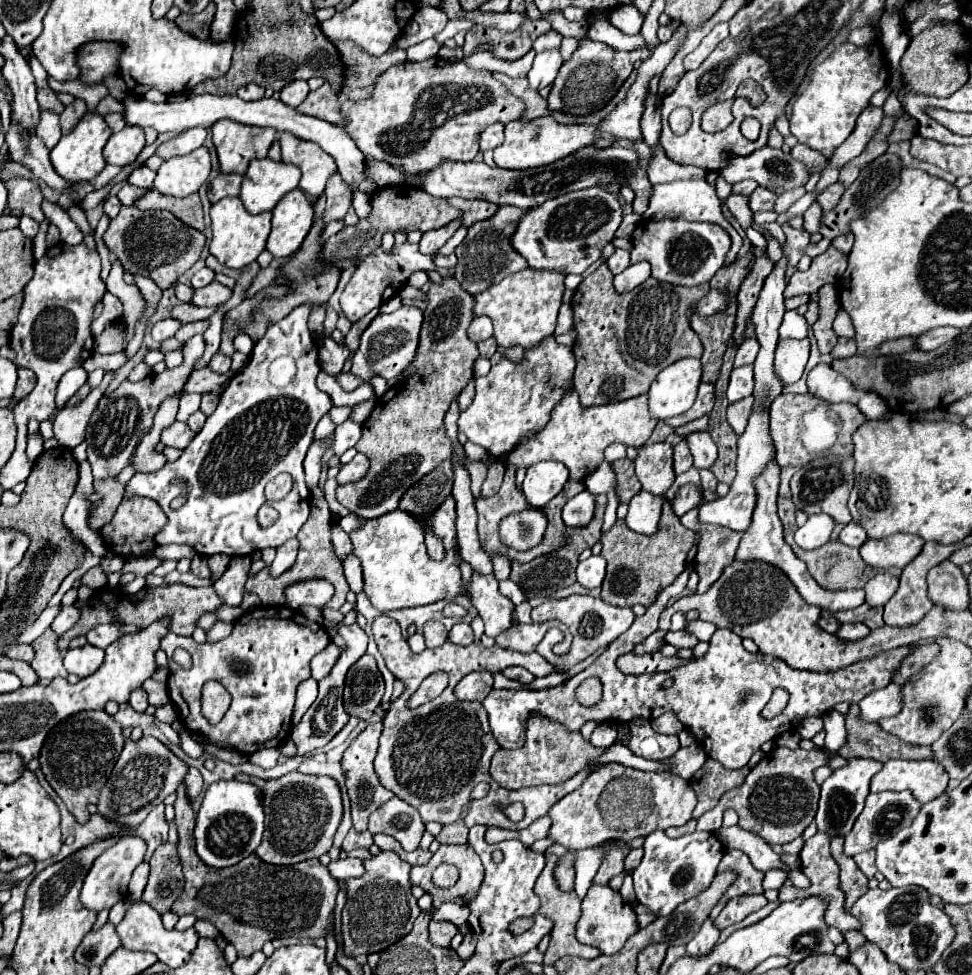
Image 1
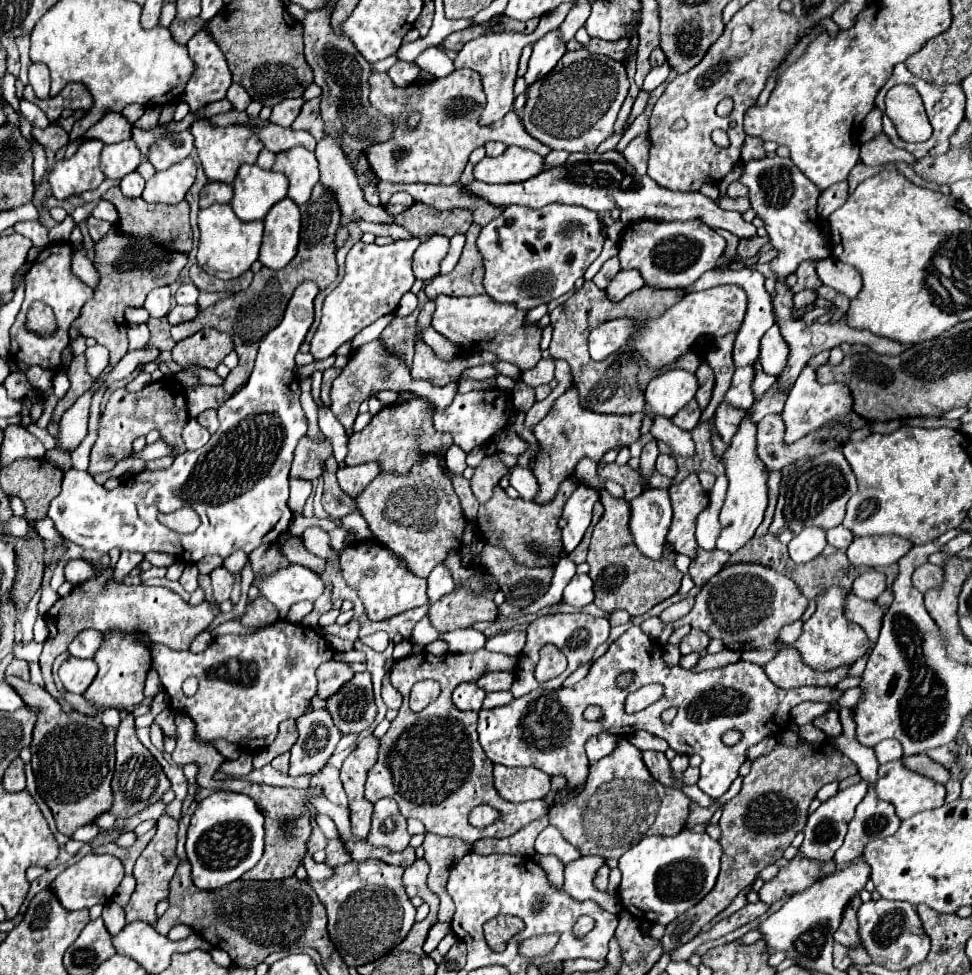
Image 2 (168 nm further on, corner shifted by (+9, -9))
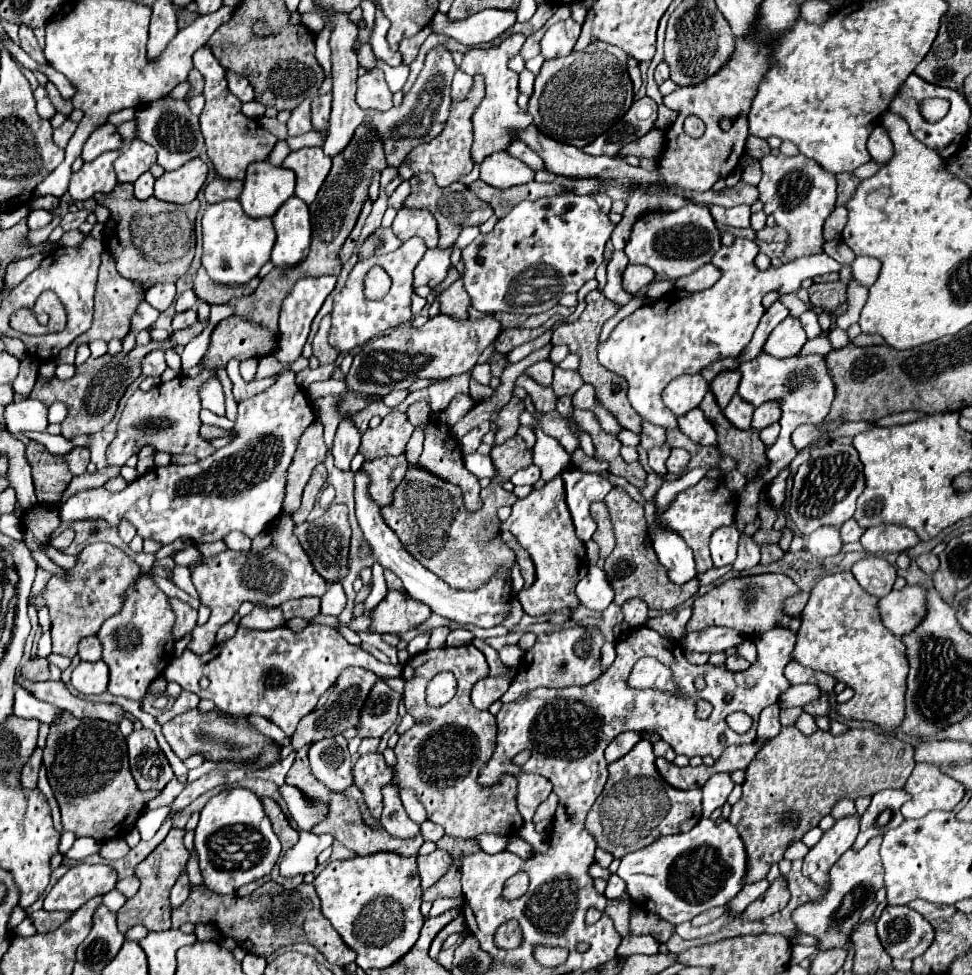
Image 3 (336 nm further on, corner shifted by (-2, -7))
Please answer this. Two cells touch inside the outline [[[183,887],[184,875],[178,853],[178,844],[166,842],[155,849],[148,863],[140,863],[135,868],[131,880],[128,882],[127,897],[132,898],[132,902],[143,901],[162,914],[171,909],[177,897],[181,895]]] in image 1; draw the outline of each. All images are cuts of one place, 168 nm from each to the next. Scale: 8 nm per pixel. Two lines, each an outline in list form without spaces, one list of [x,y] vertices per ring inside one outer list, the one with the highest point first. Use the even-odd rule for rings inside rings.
[[[163,843],[155,849],[148,865],[147,886],[140,901],[147,903],[159,914],[169,911],[182,893],[184,875],[178,853],[178,844]]]
[[[143,862],[140,863],[135,871],[133,871],[131,880],[128,882],[128,898],[132,898],[132,902],[139,901],[143,895],[143,890],[147,886],[150,865]]]

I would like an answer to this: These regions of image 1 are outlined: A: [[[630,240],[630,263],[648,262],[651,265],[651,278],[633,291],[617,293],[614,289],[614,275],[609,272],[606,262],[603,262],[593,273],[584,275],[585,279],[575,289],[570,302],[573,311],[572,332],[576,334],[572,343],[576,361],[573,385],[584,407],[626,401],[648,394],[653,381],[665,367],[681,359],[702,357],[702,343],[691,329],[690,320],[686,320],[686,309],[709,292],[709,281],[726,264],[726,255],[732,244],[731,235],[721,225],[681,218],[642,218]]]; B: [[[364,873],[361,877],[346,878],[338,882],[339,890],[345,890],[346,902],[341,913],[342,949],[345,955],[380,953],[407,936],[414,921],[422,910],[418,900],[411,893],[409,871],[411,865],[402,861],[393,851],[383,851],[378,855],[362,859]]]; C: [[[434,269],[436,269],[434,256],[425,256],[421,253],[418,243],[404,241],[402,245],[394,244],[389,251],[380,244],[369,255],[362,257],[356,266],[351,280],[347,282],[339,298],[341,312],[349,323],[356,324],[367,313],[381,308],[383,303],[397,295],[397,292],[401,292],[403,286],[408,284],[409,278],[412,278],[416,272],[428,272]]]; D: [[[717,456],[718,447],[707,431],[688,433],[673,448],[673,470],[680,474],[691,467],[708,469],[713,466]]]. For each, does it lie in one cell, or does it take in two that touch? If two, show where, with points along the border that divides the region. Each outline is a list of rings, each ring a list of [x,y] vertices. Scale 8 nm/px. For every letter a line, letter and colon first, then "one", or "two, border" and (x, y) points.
A: two, border (651, 277), (653, 276), (663, 282), (677, 285), (693, 286), (705, 282), (707, 284)
B: one
C: one
D: two, border (684, 440), (688, 446), (694, 466)

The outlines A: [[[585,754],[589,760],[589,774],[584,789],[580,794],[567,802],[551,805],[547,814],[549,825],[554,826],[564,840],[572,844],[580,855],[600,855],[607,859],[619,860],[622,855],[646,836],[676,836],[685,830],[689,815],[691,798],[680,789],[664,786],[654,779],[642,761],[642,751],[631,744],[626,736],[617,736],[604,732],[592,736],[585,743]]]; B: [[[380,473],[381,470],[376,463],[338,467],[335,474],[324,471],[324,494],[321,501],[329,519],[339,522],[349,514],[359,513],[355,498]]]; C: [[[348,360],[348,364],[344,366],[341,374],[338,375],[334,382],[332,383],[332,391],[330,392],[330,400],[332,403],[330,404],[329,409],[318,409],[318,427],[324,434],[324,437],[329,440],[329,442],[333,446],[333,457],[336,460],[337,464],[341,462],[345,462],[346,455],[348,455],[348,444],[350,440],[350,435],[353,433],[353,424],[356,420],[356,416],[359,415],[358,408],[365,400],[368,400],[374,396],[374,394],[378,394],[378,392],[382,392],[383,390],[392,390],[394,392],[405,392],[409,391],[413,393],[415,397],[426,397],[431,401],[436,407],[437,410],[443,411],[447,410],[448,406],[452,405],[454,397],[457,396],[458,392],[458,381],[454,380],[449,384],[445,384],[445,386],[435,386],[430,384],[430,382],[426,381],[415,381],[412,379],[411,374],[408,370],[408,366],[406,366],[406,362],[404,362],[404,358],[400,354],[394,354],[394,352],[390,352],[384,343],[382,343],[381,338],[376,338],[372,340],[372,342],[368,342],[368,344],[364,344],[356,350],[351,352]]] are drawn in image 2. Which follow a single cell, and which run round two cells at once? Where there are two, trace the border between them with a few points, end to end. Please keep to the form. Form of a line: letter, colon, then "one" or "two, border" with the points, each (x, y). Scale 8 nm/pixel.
A: two, border (619, 736), (610, 753), (589, 763)
B: two, border (334, 474), (339, 487), (354, 499)
C: two, border (329, 409), (338, 422), (349, 435)

